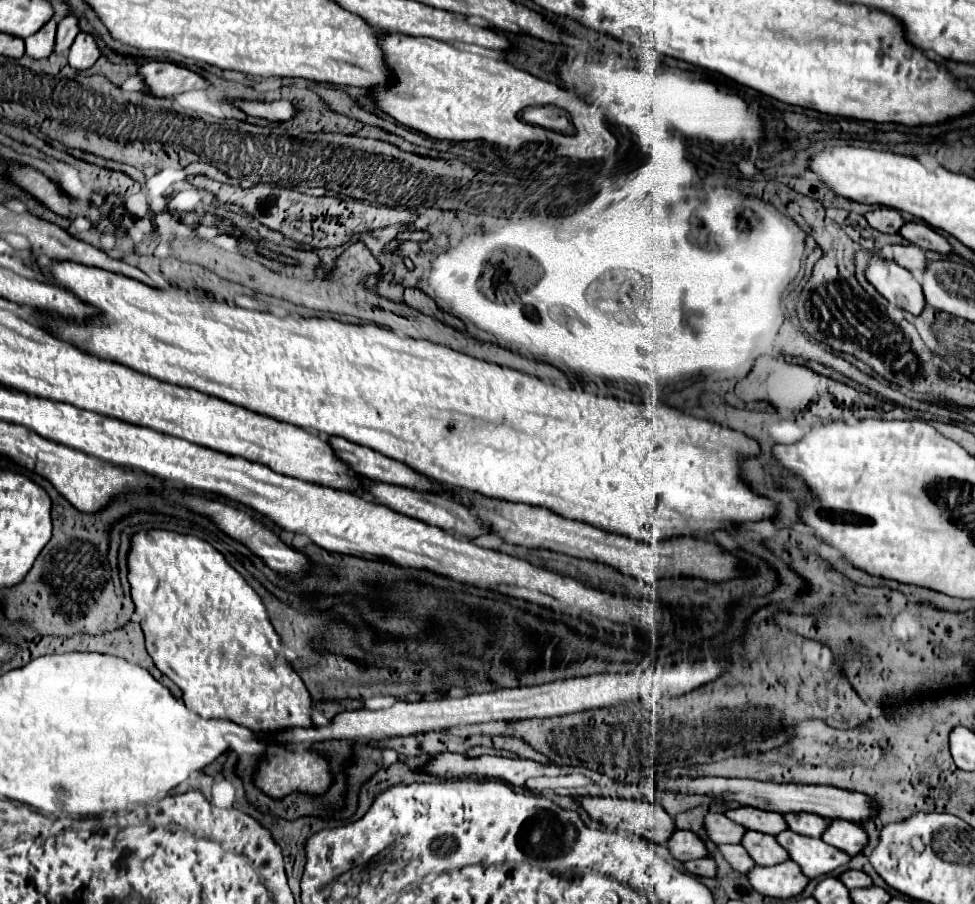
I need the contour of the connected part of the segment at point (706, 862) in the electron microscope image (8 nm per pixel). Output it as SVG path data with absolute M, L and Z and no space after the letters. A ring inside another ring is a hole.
M696 859L688 861L686 869L698 877L716 877L716 861L714 859Z

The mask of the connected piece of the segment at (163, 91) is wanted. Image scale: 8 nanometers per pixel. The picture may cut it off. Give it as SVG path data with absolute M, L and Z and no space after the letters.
M166 61L144 63L140 67L140 75L144 77L150 91L160 97L210 87L210 83L202 75L198 75L186 67L180 67L176 63L166 63Z

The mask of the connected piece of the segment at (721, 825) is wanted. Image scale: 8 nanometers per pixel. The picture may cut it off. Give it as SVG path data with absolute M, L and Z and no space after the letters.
M722 813L706 815L704 825L706 825L706 831L708 831L710 839L716 845L722 845L722 843L740 843L740 839L746 833L746 827L740 827L740 823L734 823L730 819L726 819L726 815L722 815Z

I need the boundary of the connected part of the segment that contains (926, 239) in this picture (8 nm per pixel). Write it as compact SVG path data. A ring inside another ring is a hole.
M906 223L900 229L900 235L924 251L936 251L940 255L952 253L952 245L940 233L936 233L932 227L924 223Z

